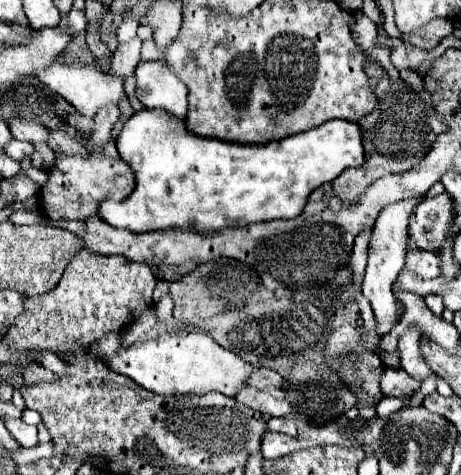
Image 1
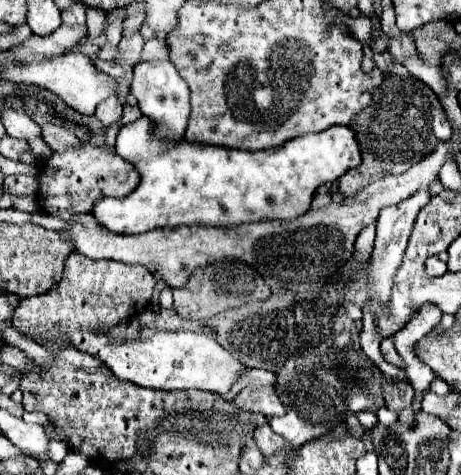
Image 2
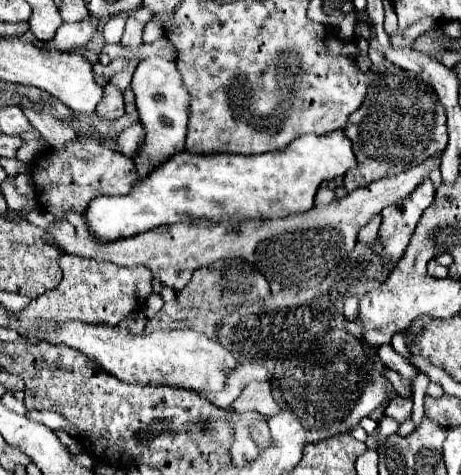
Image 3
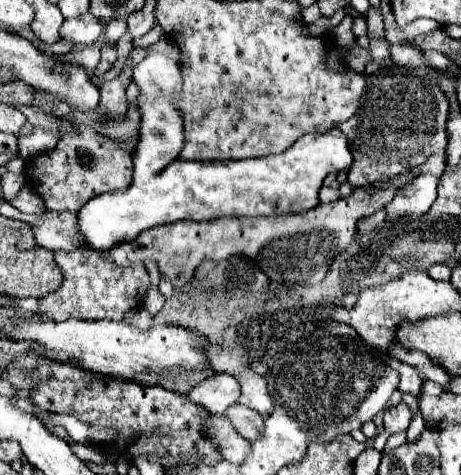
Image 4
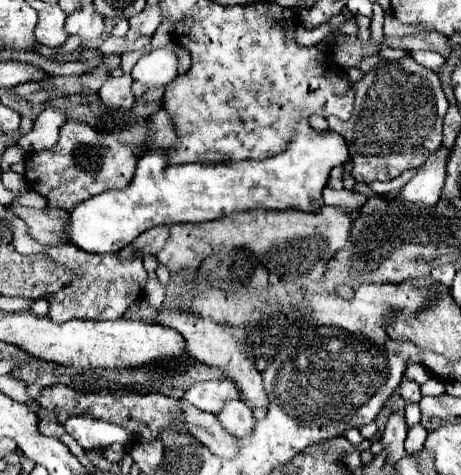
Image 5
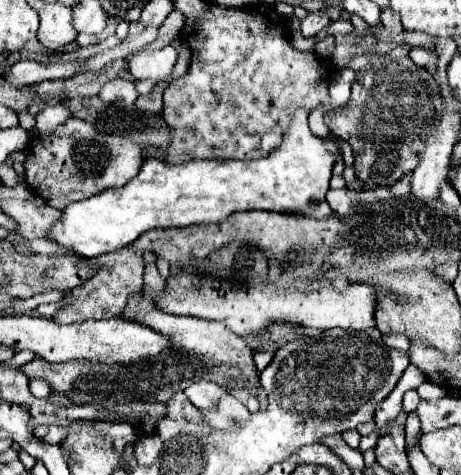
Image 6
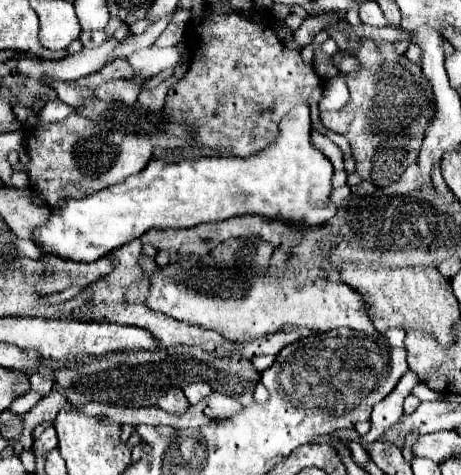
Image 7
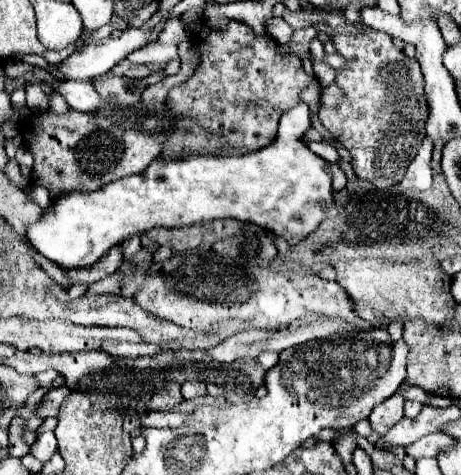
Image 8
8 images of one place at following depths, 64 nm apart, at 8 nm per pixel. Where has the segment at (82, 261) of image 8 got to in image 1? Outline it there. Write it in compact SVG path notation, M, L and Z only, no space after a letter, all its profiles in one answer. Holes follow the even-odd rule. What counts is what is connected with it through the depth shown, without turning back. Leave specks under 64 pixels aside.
M140 110L124 124L122 132L118 134L116 146L120 158L126 164L130 164L130 168L136 174L136 188L122 202L104 200L98 208L98 216L114 228L124 228L136 234L150 230L166 230L166 228L216 232L234 226L234 222L236 226L246 226L246 224L278 220L278 218L296 218L304 212L304 206L312 190L316 190L324 182L332 182L346 168L362 166L364 162L360 128L358 124L346 120L330 120L320 128L312 128L308 132L300 132L296 136L288 136L280 142L270 142L266 146L246 146L246 144L228 144L228 142L220 142L212 138L208 140L188 134L184 122L158 110Z

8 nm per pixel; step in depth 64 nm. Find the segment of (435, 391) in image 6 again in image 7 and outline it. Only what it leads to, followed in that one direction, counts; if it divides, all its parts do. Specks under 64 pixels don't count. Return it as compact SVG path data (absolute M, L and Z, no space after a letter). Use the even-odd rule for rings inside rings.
M424 384L414 386L414 388L412 388L412 394L414 394L420 402L424 402L424 400L440 400L440 398L442 398L440 392L434 392L434 390L430 390L428 386L424 386Z

